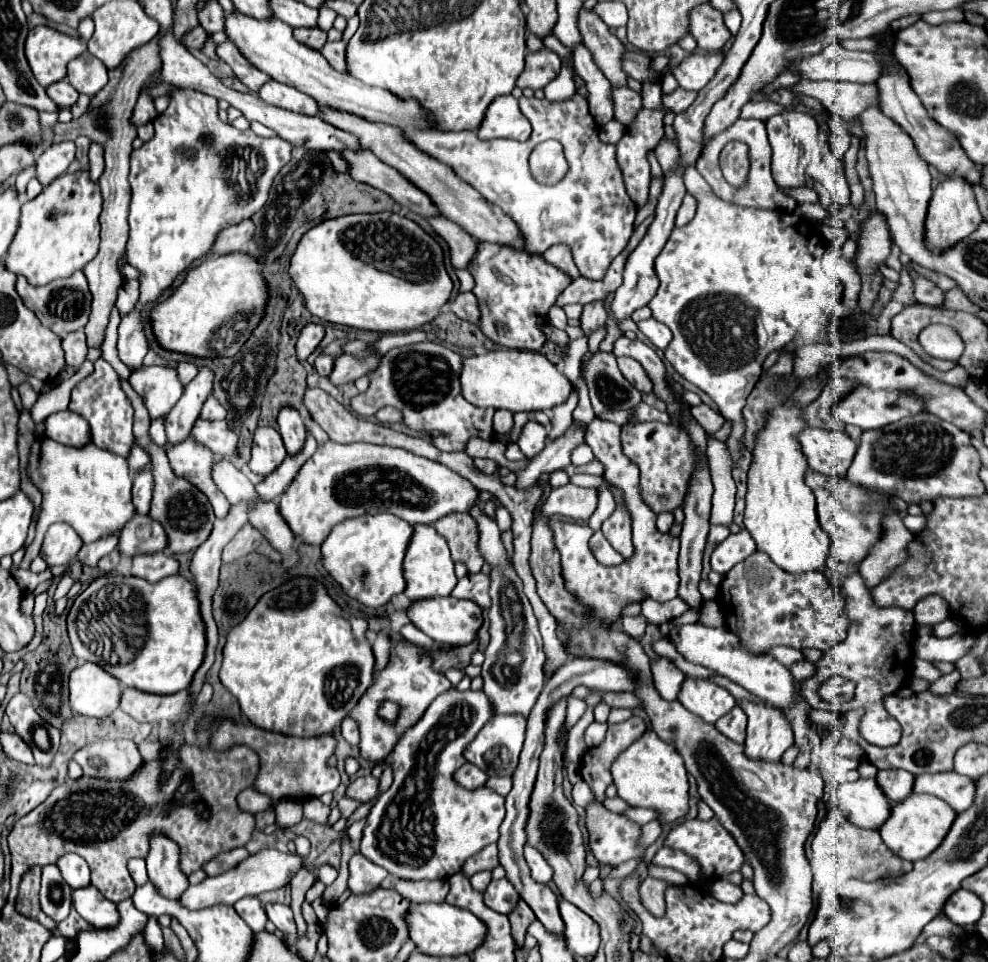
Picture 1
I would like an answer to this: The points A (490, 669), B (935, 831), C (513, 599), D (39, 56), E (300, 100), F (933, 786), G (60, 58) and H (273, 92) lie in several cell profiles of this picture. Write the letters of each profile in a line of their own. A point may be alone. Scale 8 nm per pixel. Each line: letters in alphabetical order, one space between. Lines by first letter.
A C
B
D G
E H
F

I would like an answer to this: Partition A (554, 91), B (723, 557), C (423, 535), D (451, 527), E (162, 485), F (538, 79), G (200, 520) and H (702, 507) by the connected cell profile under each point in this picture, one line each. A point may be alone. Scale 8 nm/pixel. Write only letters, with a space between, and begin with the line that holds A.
A
B
C
D
E G
F
H

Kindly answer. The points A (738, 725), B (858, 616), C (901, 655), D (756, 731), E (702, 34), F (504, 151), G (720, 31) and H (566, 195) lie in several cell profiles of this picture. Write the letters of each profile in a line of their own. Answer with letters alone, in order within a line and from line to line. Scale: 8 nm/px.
A
B C
D
E G
F H

